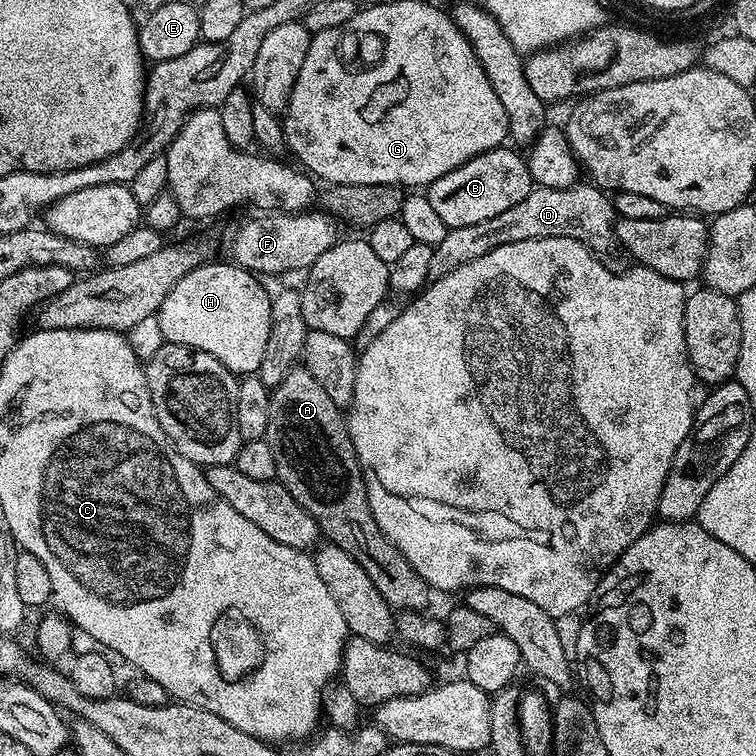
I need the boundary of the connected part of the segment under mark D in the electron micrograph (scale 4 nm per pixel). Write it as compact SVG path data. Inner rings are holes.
M578 182L573 188L562 190L533 187L522 202L487 222L449 228L446 238L432 249L430 277L437 280L450 274L450 270L458 270L458 266L466 266L466 262L474 262L474 258L482 258L482 254L490 254L490 250L498 250L498 246L510 246L510 242L526 242L534 238L574 238L574 242L582 242L582 246L591 250L606 270L627 272L630 257L618 242L617 219L609 193L591 182Z

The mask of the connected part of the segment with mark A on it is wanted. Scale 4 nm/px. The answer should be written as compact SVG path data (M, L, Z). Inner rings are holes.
M303 366L292 368L271 393L270 422L264 439L274 453L276 479L290 490L294 502L318 522L323 539L342 546L342 550L370 574L370 582L378 586L378 594L386 598L393 610L427 609L428 599L434 596L433 589L428 587L422 574L406 562L402 550L382 534L378 522L374 522L364 472L354 454L354 442L350 442L345 413L330 402L330 394L322 390L314 374Z

